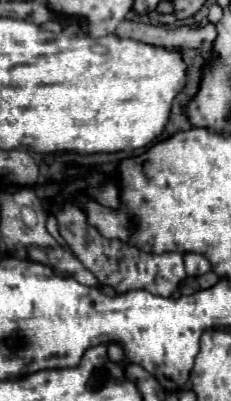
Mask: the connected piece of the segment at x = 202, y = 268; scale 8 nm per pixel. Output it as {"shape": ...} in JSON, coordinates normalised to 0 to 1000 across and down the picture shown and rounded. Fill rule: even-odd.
{"shape":[[[840,628],[797,633],[797,663],[805,663],[805,683],[814,683],[814,688],[892,683],[892,678],[909,673],[900,648],[892,648],[874,633],[840,633]]]}

